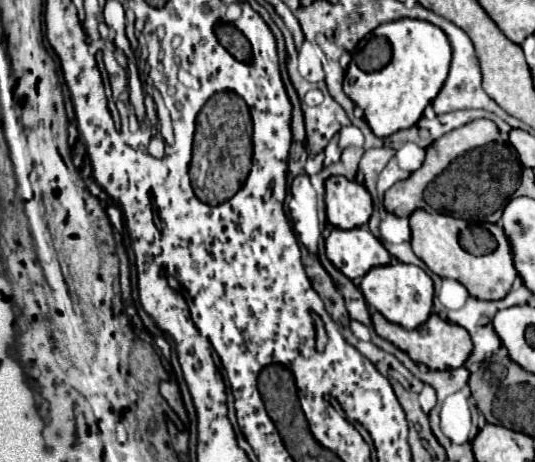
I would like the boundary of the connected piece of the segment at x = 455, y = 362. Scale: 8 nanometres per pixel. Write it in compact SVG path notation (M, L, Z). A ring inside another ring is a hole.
M373 313L373 325L375 325L375 331L377 331L379 337L395 343L395 347L405 351L415 363L423 363L423 365L427 365L429 369L435 369L435 371L459 369L459 367L465 365L465 361L473 353L473 341L471 341L469 333L463 327L441 319L437 313L433 313L427 319L427 323L423 323L421 327L417 327L413 331L407 331L399 325L387 321L381 313Z

